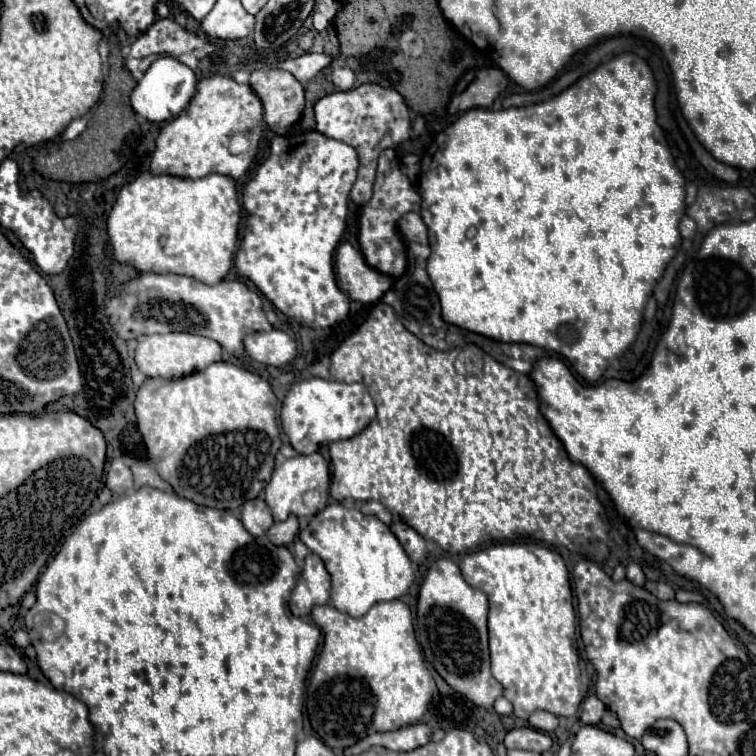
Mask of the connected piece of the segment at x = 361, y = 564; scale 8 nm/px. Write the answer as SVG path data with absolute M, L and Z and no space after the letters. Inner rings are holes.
M327 505L299 533L301 541L323 559L331 573L331 605L351 617L363 617L379 601L399 599L415 581L411 561L391 533L391 529L373 515L343 505Z

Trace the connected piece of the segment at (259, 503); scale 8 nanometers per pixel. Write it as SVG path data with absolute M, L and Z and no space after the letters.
M251 499L241 509L241 523L249 533L259 537L265 535L267 529L273 525L273 517L263 499Z

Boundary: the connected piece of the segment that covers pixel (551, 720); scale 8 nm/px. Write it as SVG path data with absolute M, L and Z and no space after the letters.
M535 711L535 713L529 715L527 721L529 721L529 725L531 725L533 729L543 731L543 733L551 733L551 731L555 731L557 725L559 725L559 719L557 719L555 715L547 713L547 711Z

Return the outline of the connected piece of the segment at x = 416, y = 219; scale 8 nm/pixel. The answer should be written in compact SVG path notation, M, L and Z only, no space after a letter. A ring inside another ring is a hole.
M405 213L399 221L399 229L407 241L415 241L421 245L427 245L427 225L423 223L419 213Z

